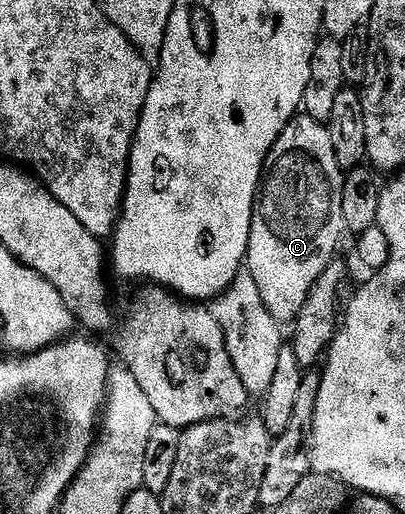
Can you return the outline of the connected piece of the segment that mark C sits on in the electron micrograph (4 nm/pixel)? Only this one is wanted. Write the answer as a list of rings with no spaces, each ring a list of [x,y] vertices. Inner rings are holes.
[[[299,113],[290,120],[266,156],[254,205],[245,266],[256,281],[256,289],[260,289],[260,297],[264,297],[268,313],[272,313],[279,324],[293,324],[300,309],[304,309],[304,301],[308,301],[308,293],[312,293],[312,285],[316,285],[320,273],[324,273],[324,269],[328,269],[330,262],[339,254],[338,242],[346,231],[342,204],[343,178],[344,171],[336,161],[327,124],[317,123],[305,113]]]

